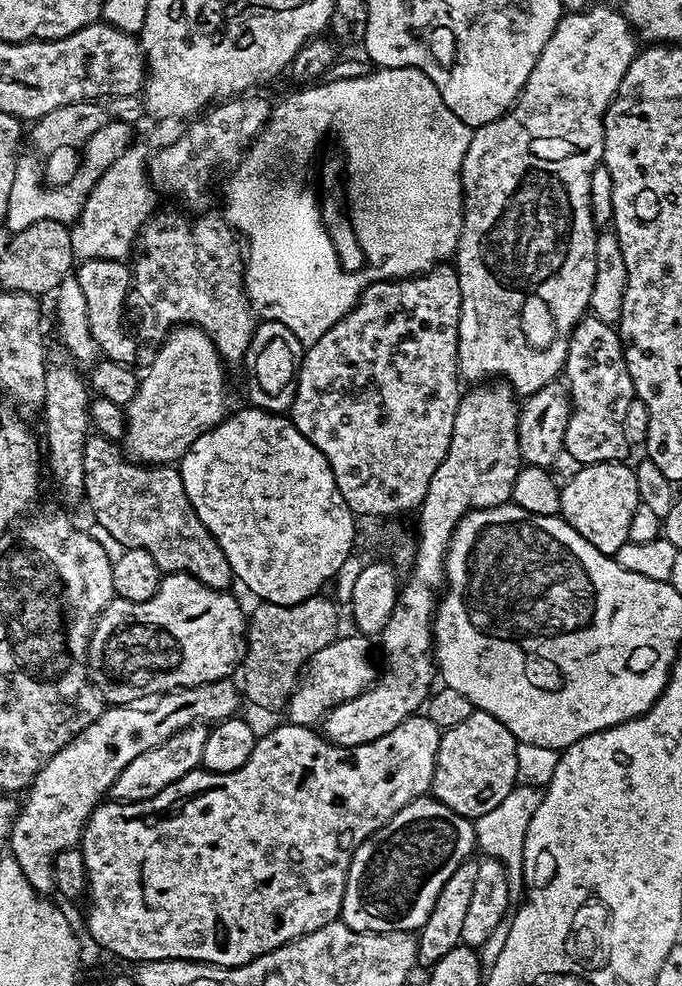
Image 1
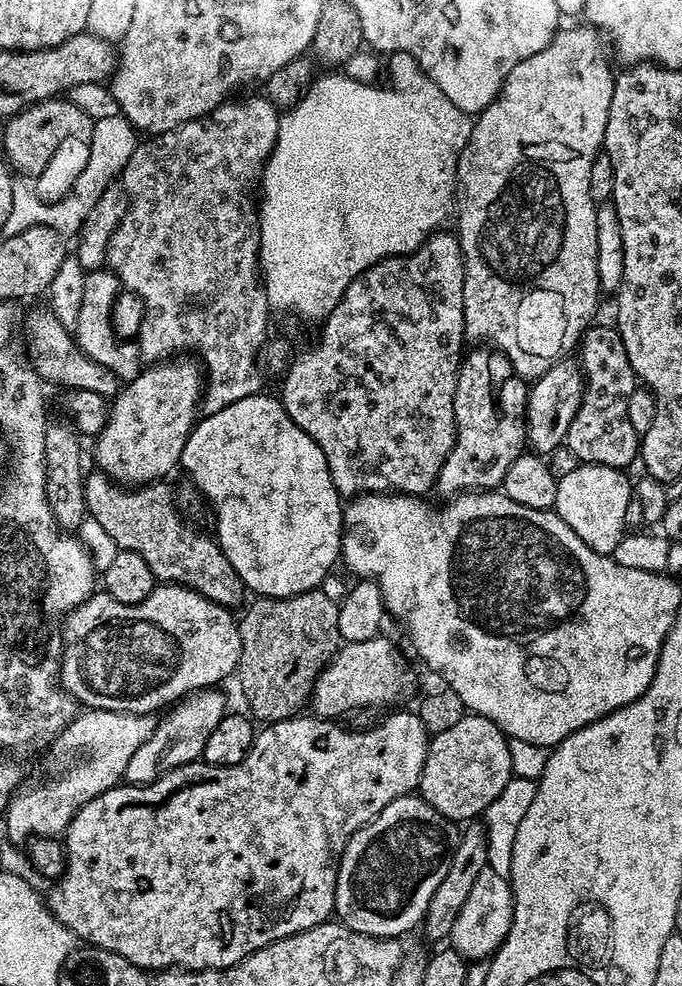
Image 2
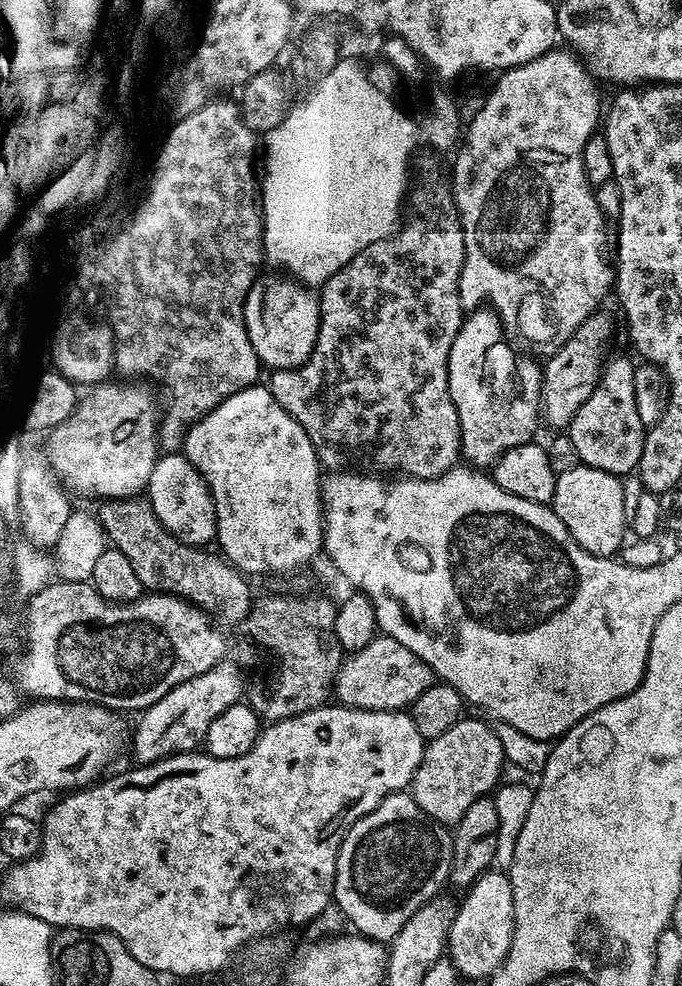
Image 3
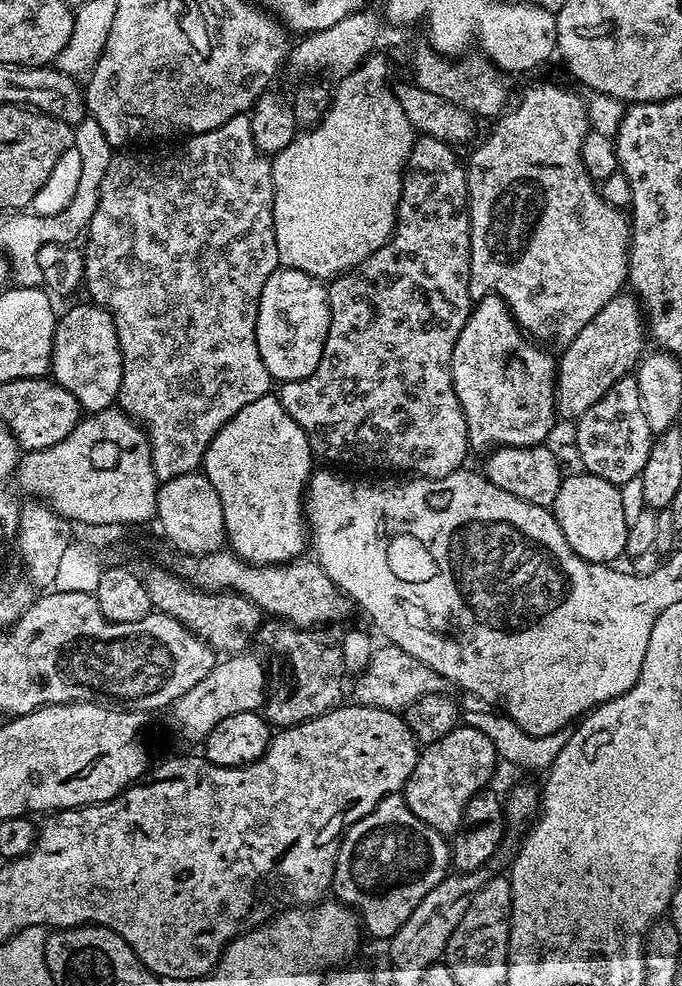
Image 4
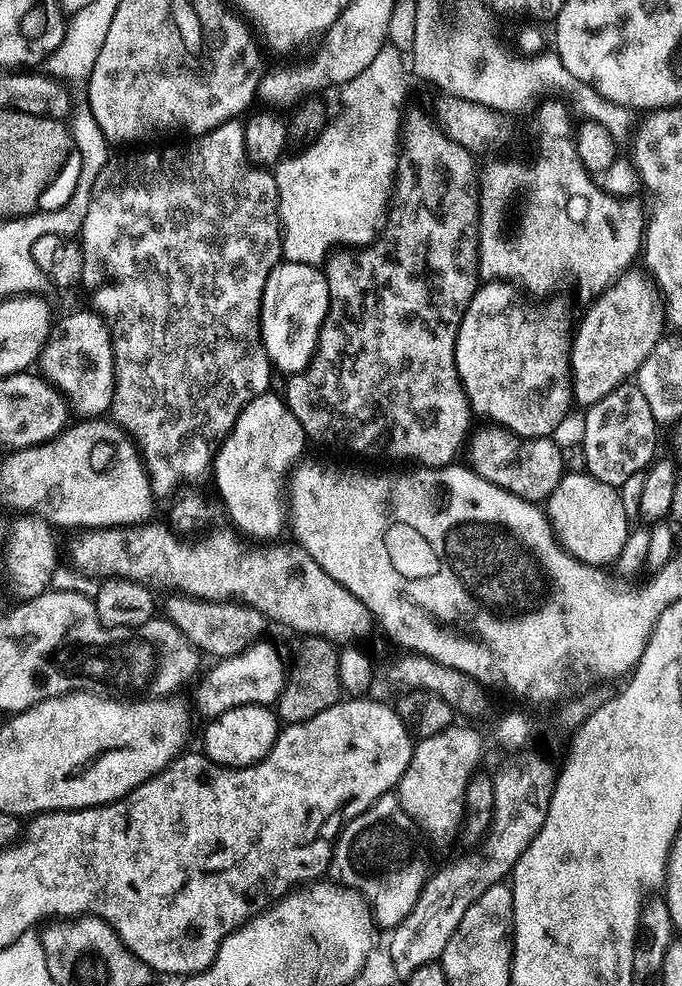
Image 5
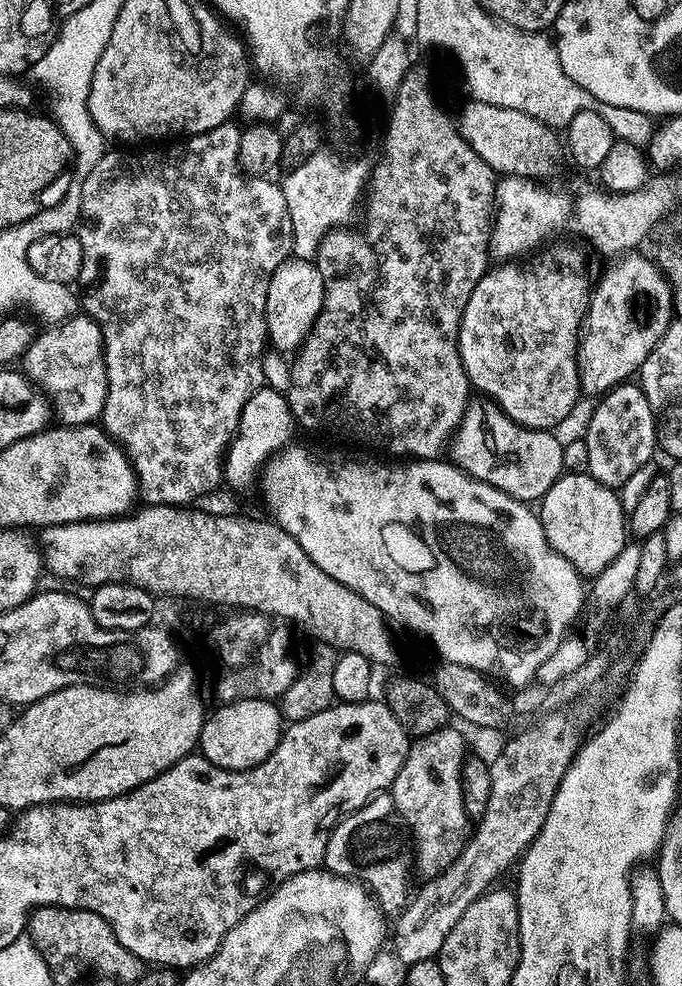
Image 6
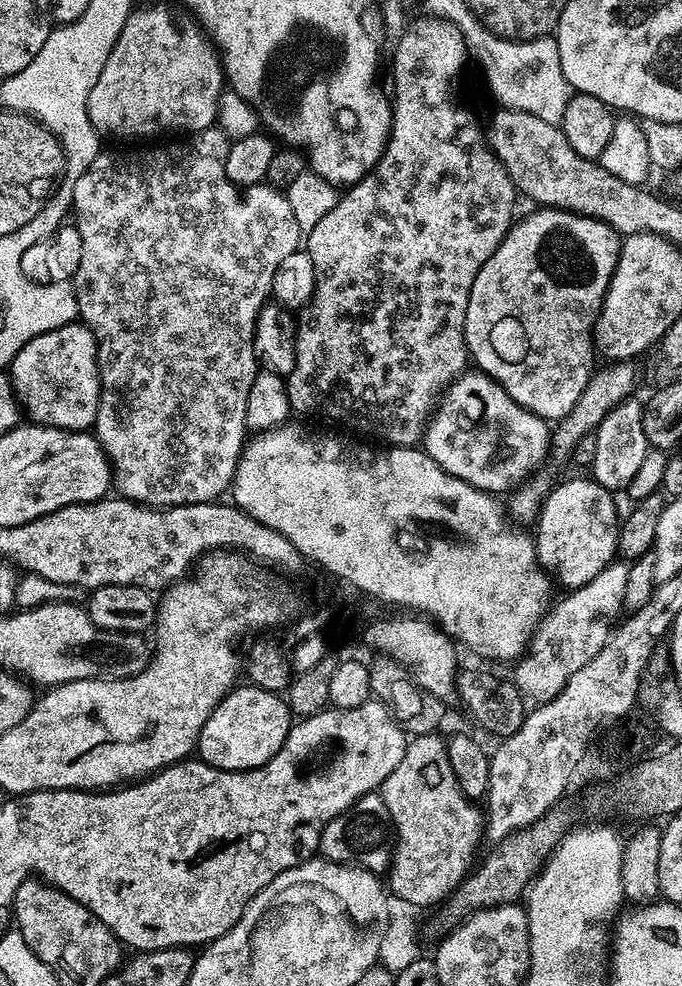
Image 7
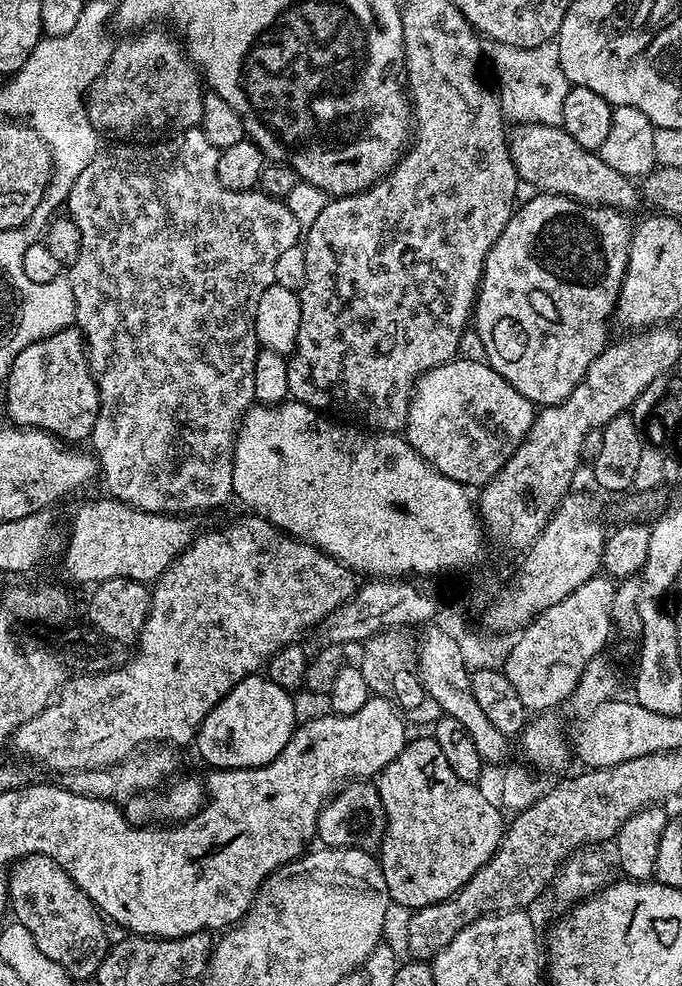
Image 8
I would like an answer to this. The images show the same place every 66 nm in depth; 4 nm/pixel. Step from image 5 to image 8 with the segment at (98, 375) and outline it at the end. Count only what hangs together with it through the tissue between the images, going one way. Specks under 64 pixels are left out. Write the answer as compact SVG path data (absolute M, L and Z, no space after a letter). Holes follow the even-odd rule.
M76 330L50 334L22 350L10 366L6 377L8 383L8 416L13 425L21 428L36 428L56 437L61 442L87 441L94 430L94 422L100 405L96 379L88 368L88 353L83 335Z

